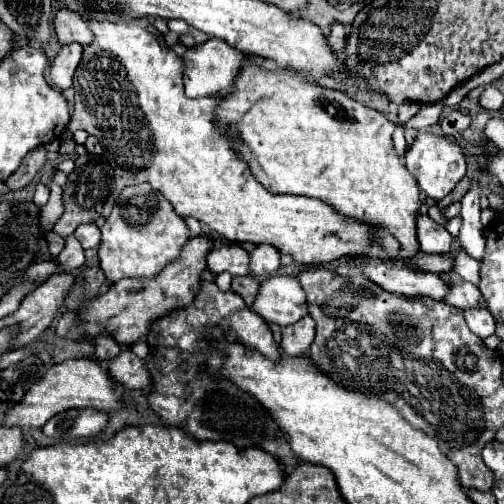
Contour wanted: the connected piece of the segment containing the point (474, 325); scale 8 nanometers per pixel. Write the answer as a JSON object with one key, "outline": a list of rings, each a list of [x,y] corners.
{"outline":[[[485,306],[465,310],[465,322],[467,322],[469,330],[473,334],[477,334],[479,338],[487,338],[487,336],[495,334],[495,318],[491,316],[491,312]]]}

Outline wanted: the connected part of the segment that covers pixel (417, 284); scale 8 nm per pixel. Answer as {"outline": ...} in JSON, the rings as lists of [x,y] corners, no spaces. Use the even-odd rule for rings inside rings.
{"outline":[[[369,260],[363,266],[351,266],[349,262],[339,262],[335,268],[337,276],[365,276],[387,292],[397,292],[403,296],[429,296],[433,300],[443,300],[449,286],[433,272],[415,272],[401,264],[389,264],[379,260]]]}

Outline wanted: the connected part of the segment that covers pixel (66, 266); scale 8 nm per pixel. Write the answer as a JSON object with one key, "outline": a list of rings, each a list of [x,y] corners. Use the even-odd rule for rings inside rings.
{"outline":[[[69,236],[65,240],[67,242],[65,242],[63,252],[55,258],[57,264],[59,264],[57,272],[71,272],[73,268],[79,268],[85,262],[85,254],[83,254],[83,248],[81,248],[79,240],[75,236]]]}

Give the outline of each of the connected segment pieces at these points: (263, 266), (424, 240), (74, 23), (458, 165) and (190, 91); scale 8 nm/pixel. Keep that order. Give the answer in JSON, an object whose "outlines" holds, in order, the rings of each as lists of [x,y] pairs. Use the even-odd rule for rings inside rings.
{"outlines":[[[[255,246],[255,250],[249,252],[249,258],[251,258],[251,274],[257,276],[257,278],[265,278],[265,276],[271,276],[279,270],[279,250],[275,250],[275,246]]],[[[417,214],[415,224],[417,224],[417,242],[425,254],[449,252],[453,238],[443,226],[433,222],[429,216],[421,216],[421,214]]],[[[65,6],[55,14],[53,24],[55,24],[59,44],[77,42],[81,46],[87,46],[93,40],[93,34],[91,34],[87,22],[77,12],[67,10]]],[[[421,132],[405,154],[405,166],[415,176],[419,188],[433,200],[445,198],[465,176],[465,156],[457,142],[435,132]]],[[[211,38],[199,46],[187,48],[187,52],[181,56],[181,60],[183,60],[183,84],[185,84],[187,98],[201,98],[201,96],[213,96],[219,92],[227,92],[227,86],[239,74],[243,58],[245,56],[239,50],[227,46],[227,42],[223,42],[219,38]]]]}

